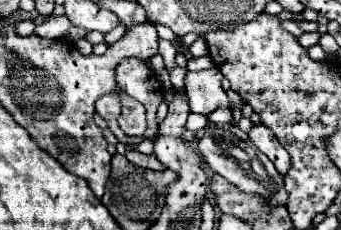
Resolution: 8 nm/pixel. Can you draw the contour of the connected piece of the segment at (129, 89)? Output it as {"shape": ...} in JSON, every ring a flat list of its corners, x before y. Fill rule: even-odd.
{"shape":[[132,58,132,60,120,62,120,66,116,70,116,80,118,80,120,88,124,88,126,94,130,94,132,98,136,98,138,102,144,104,144,108,148,112,148,130,146,130,144,138,150,138,158,130,156,110,162,102,162,88,160,88,156,74,148,68,146,62]]}

